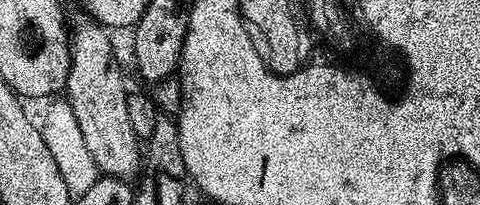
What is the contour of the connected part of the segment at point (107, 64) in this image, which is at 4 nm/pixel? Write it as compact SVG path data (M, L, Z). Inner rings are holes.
M95 20L83 21L77 24L76 30L74 26L70 34L66 101L73 108L87 151L94 158L99 173L109 178L132 180L142 170L142 142L130 124L130 112L126 109L129 91L124 90L124 78L112 63L112 38L108 35L111 33Z

